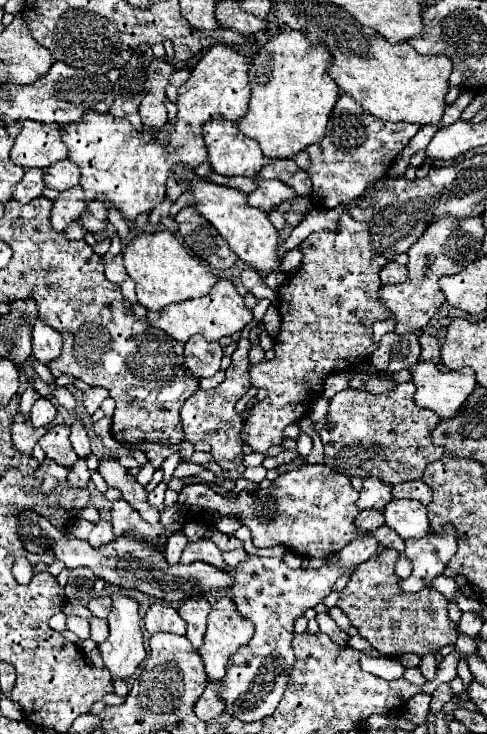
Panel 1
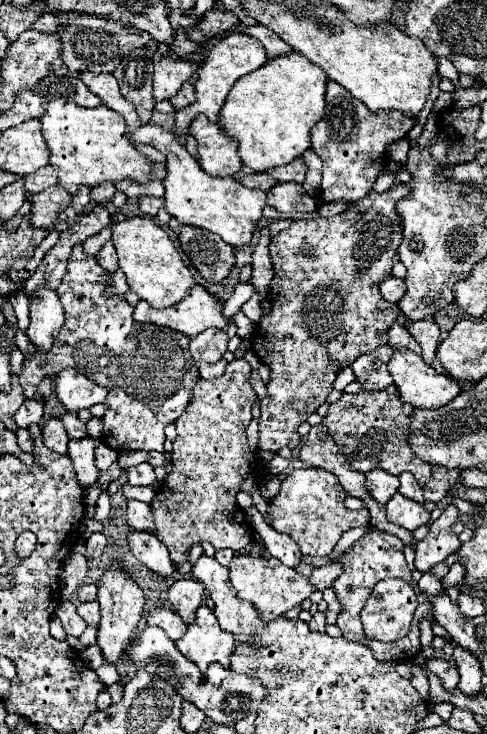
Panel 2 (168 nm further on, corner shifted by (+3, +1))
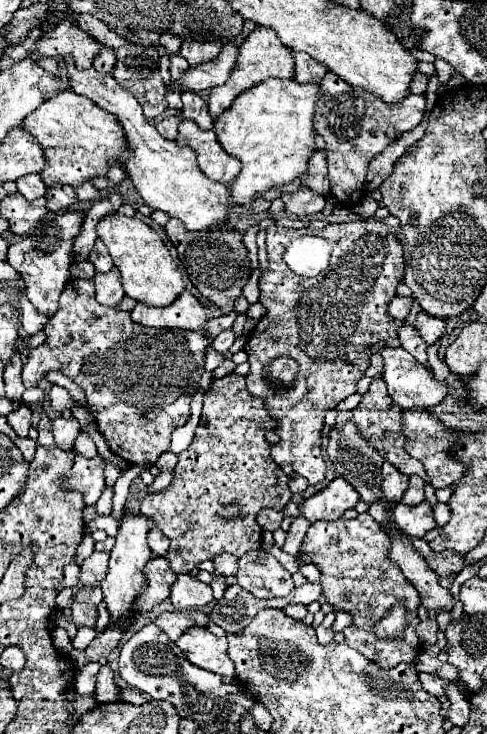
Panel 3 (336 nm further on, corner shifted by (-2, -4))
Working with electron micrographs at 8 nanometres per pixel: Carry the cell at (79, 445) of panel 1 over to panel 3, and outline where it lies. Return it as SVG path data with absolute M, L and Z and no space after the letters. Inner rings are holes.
M78 453L70 475L62 479L60 487L64 491L82 493L84 503L94 505L104 491L104 459L100 455L96 459L86 459Z

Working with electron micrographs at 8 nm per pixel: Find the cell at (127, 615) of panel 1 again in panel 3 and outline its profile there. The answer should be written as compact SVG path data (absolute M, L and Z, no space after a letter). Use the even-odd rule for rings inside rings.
M126 513L120 521L118 533L116 533L116 545L110 553L110 569L106 579L102 581L102 593L104 593L104 603L112 615L112 619L128 619L132 615L132 603L134 597L142 591L142 585L146 585L144 581L144 567L146 563L152 559L150 547L148 547L148 533L152 529L152 519L144 517L144 515L134 515L134 513Z

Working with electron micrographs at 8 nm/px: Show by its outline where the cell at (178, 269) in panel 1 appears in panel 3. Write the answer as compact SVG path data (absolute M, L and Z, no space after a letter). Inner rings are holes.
M110 213L108 217L98 221L96 233L106 243L110 257L120 271L122 289L128 297L150 307L166 307L174 301L174 297L178 297L178 293L184 291L182 273L174 263L170 249L160 239L160 235L138 217L130 219L118 213Z

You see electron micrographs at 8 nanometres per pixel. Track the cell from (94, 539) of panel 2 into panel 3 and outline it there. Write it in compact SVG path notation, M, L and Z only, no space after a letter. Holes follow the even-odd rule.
M94 551L80 569L80 583L84 587L98 587L108 573L108 553Z

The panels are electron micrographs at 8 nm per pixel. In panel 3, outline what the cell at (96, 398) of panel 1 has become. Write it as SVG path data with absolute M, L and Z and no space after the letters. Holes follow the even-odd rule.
M52 385L52 389L50 389L50 401L52 401L52 407L54 407L56 411L64 411L64 409L76 407L76 403L72 401L68 389L58 387L58 385Z

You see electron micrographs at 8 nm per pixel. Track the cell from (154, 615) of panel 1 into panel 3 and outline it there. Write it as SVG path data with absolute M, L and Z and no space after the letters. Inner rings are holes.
M172 611L172 613L162 613L158 619L156 619L156 625L166 631L166 635L176 641L178 637L184 635L186 629L194 627L194 625L200 625L200 627L208 627L210 619L206 613L202 611Z

